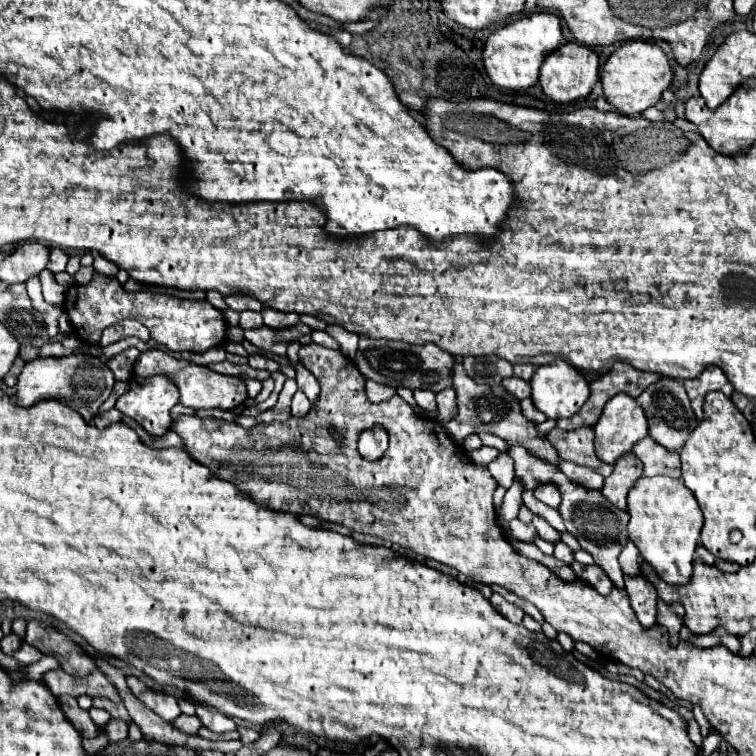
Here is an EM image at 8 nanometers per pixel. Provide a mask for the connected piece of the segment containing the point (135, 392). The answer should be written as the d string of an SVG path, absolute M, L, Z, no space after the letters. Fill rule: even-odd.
M133 377L129 391L117 399L117 409L137 421L149 435L161 437L171 429L171 409L179 403L179 391L171 379Z

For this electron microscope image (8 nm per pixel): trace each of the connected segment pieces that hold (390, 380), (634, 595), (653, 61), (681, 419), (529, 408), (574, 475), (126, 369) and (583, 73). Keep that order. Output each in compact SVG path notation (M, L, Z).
M361 339L355 355L355 365L363 377L373 379L377 383L385 383L391 387L407 387L407 389L431 389L435 393L451 387L451 371L455 367L455 357L447 351L435 347L433 343L411 347L399 341L387 339Z
M625 575L625 589L629 593L629 601L639 623L645 629L653 627L657 615L657 591L653 583L643 575L635 575L635 577Z
M627 41L619 45L601 69L601 85L607 103L621 115L639 117L647 107L657 105L661 93L671 85L673 69L667 55L655 43L647 41Z
M661 379L659 383L647 387L639 397L637 403L643 407L647 421L649 421L649 435L669 451L681 451L683 443L691 435L691 431L697 427L695 413L691 409L691 401L683 389L681 381L675 379Z
M527 397L527 399L523 399L521 401L521 407L523 407L523 415L529 419L529 421L535 421L535 423L543 423L547 417L539 411L539 409L535 409L533 407L533 403L531 403L531 397Z
M559 459L559 467L573 483L579 483L587 489L601 489L603 487L603 475L589 469L589 467L581 467L581 465L563 461L563 459Z
M125 349L123 353L119 353L107 361L107 365L113 371L117 381L129 381L133 377L133 365L135 365L137 357L139 357L137 349Z
M563 43L547 59L539 71L539 85L543 93L557 103L571 103L575 99L587 97L593 85L599 81L599 57L597 53L581 43Z

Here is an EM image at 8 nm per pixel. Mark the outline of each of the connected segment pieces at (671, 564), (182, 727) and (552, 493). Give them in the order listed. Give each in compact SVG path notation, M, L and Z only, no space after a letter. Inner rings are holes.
M665 475L641 477L629 491L629 539L639 549L641 557L657 571L657 575L669 585L687 585L693 573L693 555L699 545L699 533L703 527L703 513L695 495L685 487L681 479Z
M179 715L175 721L173 721L173 725L179 729L179 731L185 731L185 733L189 733L189 735L195 735L197 733L197 715L193 715L193 717L189 717L189 715Z
M539 485L537 489L535 489L535 497L539 499L539 501L543 501L545 505L549 505L549 507L559 507L559 503L561 503L561 495L559 495L559 491L553 487L553 485Z

